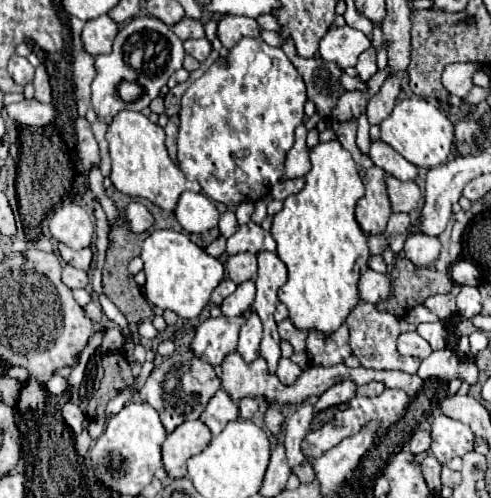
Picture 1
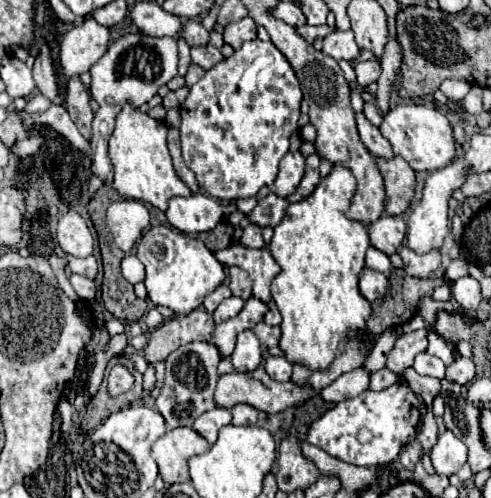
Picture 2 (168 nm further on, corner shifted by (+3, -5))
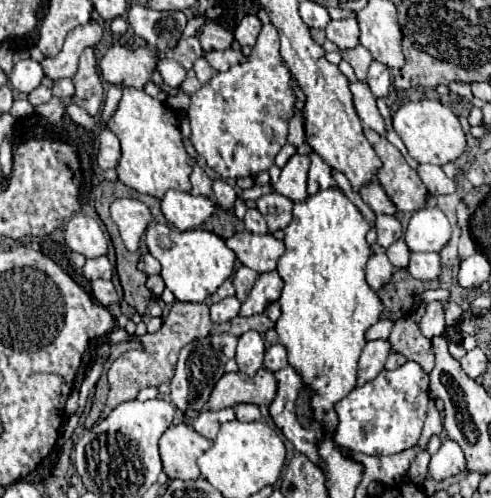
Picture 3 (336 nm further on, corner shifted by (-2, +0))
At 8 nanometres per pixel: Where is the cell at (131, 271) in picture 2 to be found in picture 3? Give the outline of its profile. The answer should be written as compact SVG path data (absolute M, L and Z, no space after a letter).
M149 254L149 256L143 256L141 258L141 262L139 262L139 266L141 266L141 270L145 270L147 274L159 274L161 272L161 264Z

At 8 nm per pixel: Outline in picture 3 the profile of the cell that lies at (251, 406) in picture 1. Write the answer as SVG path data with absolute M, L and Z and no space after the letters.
M237 404L237 406L233 406L233 410L235 410L235 418L239 422L255 422L261 418L259 408L255 404Z

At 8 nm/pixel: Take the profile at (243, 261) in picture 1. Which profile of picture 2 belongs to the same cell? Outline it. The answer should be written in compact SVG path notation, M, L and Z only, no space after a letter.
M230 267L228 269L228 277L230 277L232 295L238 295L242 299L248 299L252 295L252 279L248 277L248 273L244 269Z

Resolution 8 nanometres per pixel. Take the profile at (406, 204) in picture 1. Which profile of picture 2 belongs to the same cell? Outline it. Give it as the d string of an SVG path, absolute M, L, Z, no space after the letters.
M400 157L376 159L376 163L386 185L386 213L404 215L412 203L416 189L416 177L412 167Z

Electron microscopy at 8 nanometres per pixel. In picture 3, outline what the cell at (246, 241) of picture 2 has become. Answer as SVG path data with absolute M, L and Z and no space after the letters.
M247 208L243 222L245 222L245 230L249 230L249 232L255 232L255 234L267 234L269 232L267 222L257 208Z

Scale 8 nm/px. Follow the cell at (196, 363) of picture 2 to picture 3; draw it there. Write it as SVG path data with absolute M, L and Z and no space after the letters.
M215 334L201 340L193 340L179 352L179 362L175 376L171 380L171 402L183 410L207 410L209 394L215 382L225 374L225 364L235 356L237 338L233 334Z

